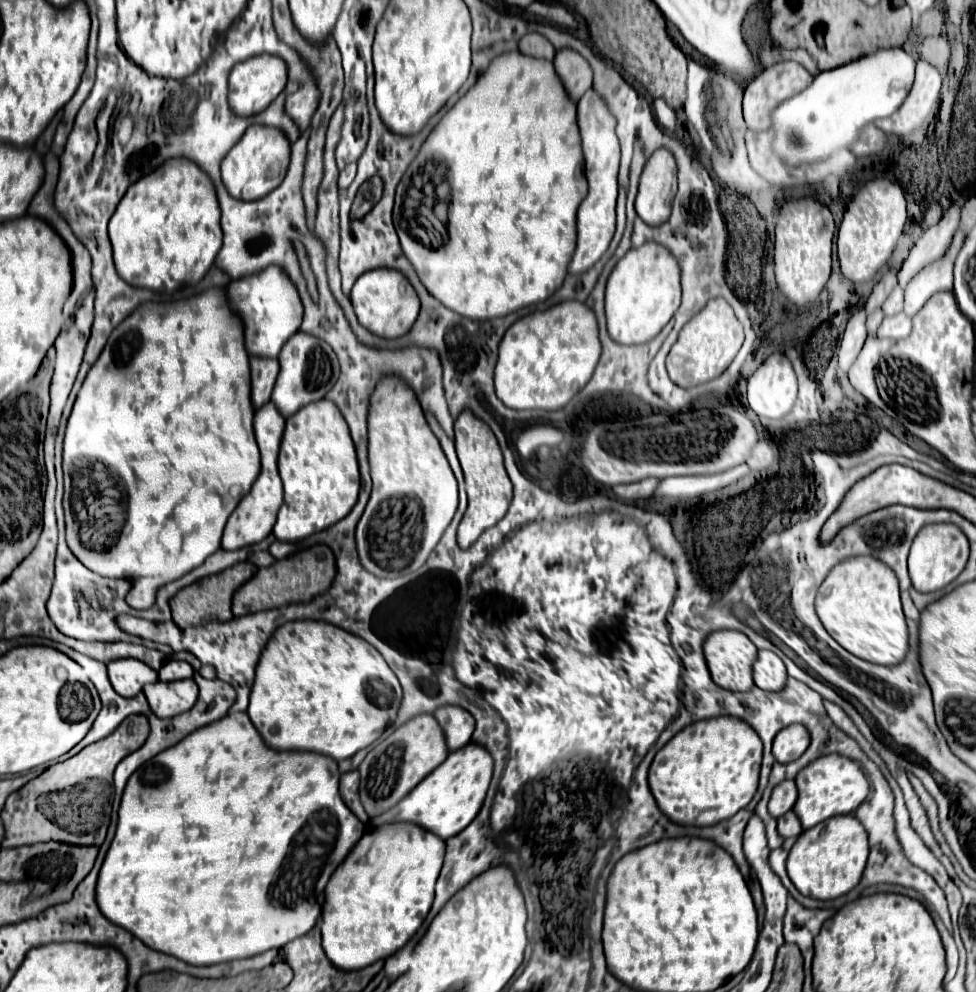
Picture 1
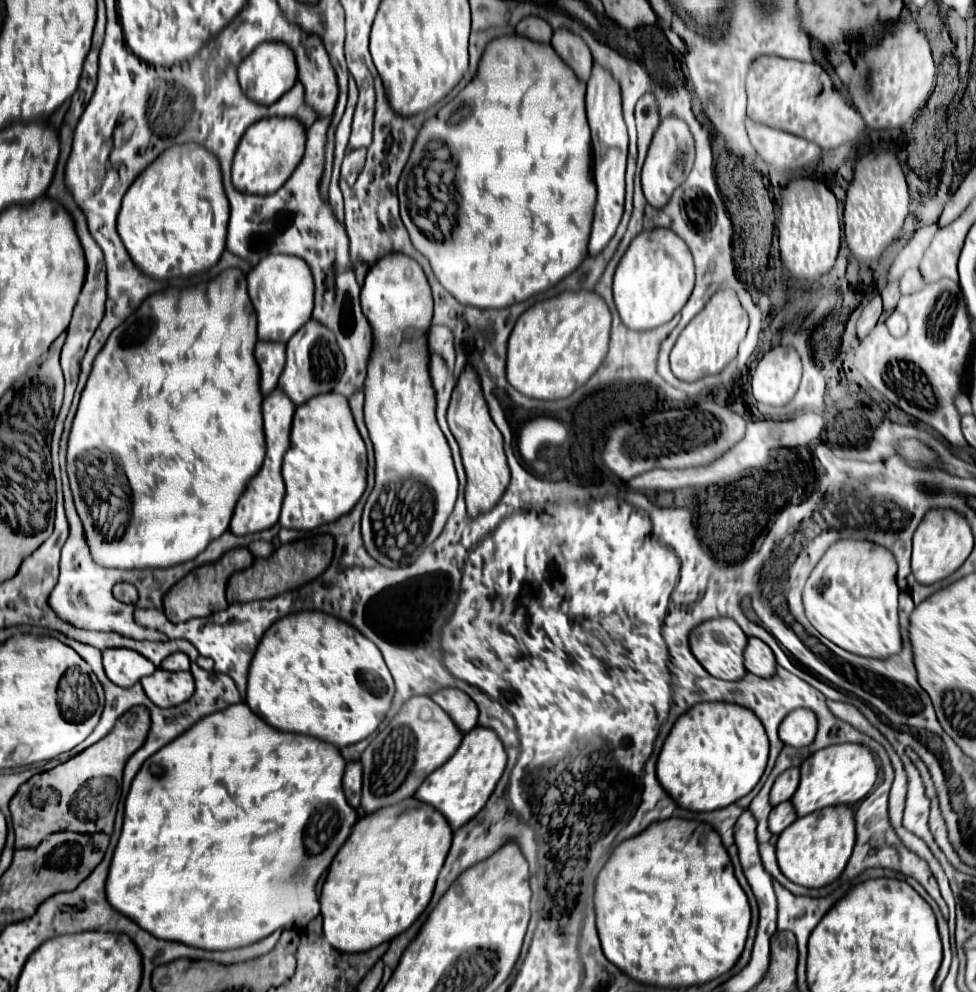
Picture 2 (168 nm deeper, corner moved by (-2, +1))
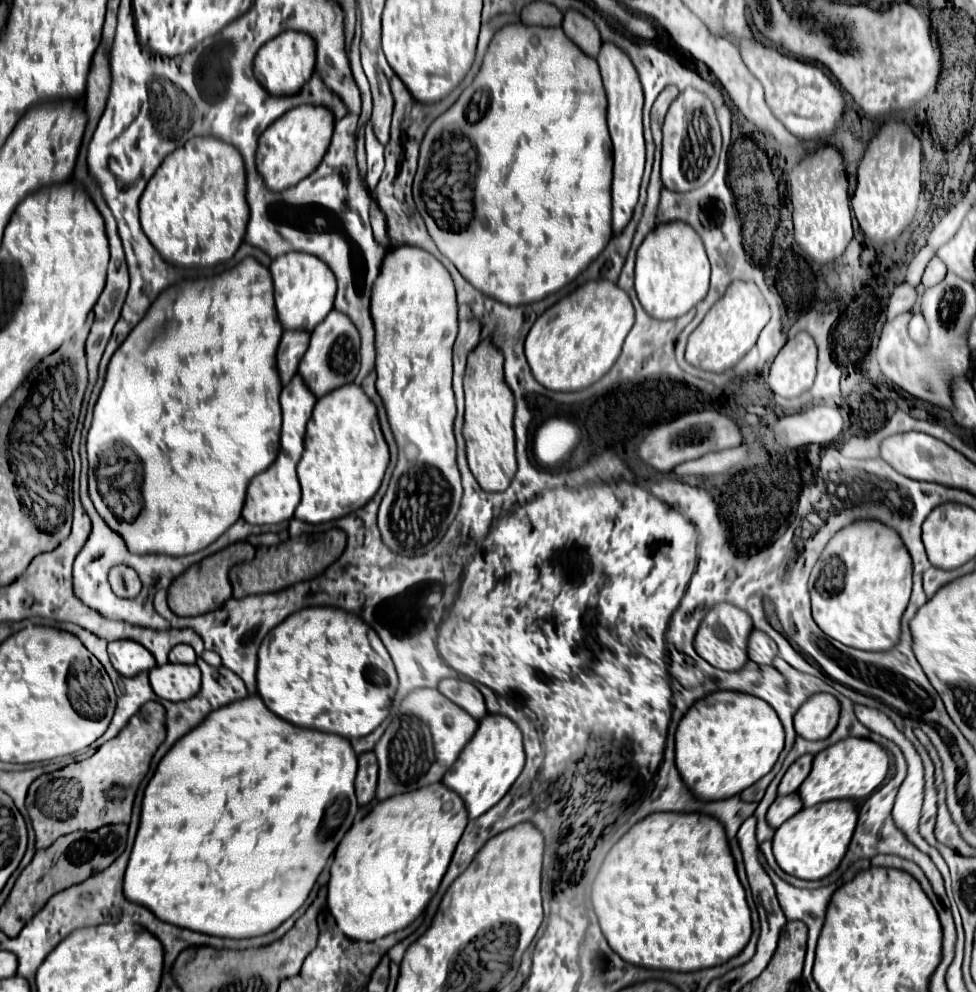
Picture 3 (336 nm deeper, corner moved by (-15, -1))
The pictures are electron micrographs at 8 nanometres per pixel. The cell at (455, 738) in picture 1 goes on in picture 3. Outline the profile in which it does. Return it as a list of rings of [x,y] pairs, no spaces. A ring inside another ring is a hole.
[[[442,679],[438,685],[438,691],[446,695],[452,703],[468,711],[476,721],[480,721],[488,711],[484,705],[482,693],[470,683],[470,681],[460,681],[460,679]]]

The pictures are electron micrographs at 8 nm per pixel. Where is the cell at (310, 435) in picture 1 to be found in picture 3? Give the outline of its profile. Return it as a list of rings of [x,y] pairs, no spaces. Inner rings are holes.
[[[348,383],[338,387],[336,391],[324,395],[314,405],[314,413],[308,421],[306,439],[304,439],[304,455],[298,463],[298,479],[302,487],[302,501],[296,507],[294,517],[306,523],[326,523],[340,519],[360,507],[364,507],[372,495],[378,491],[386,467],[390,463],[390,449],[382,435],[376,405],[366,397],[364,389],[356,383]]]

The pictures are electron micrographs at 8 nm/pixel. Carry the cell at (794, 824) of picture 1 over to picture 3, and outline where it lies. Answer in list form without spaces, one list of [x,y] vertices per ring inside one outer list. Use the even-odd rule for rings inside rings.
[[[798,793],[792,795],[784,795],[784,797],[776,797],[774,803],[770,805],[768,813],[766,813],[766,821],[776,829],[780,827],[786,819],[790,819],[792,815],[796,815],[802,809],[802,801],[798,797]]]

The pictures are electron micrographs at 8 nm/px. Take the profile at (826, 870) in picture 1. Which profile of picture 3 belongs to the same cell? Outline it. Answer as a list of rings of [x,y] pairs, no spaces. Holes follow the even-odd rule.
[[[832,799],[816,807],[804,807],[788,823],[782,823],[772,837],[772,853],[776,863],[788,875],[800,879],[822,879],[830,875],[842,861],[858,821],[856,805],[850,799]]]

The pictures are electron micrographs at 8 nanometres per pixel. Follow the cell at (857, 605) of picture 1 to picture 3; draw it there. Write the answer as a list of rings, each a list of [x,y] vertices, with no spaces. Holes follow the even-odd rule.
[[[876,519],[850,523],[826,543],[810,573],[808,591],[812,597],[812,617],[826,635],[854,649],[888,651],[900,639],[900,619],[912,591],[912,559],[896,531],[884,527],[884,523],[876,523]]]

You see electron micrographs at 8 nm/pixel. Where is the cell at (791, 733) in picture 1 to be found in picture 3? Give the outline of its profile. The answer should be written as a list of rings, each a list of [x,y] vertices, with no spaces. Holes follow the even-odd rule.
[[[830,693],[812,695],[794,715],[794,729],[800,737],[818,741],[826,739],[840,717],[840,703]]]

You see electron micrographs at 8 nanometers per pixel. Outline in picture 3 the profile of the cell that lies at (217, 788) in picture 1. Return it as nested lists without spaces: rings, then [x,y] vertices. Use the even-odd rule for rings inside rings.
[[[248,695],[248,699],[242,699],[240,703],[228,703],[228,707],[220,707],[220,711],[212,711],[200,727],[194,727],[184,735],[184,739],[178,739],[168,755],[160,761],[154,777],[150,779],[144,801],[142,801],[142,817],[138,835],[134,841],[134,849],[130,855],[130,863],[124,875],[124,895],[128,901],[148,907],[156,917],[186,927],[198,933],[216,935],[216,937],[232,937],[232,939],[244,939],[244,937],[256,937],[274,931],[280,923],[284,923],[296,909],[302,907],[306,897],[310,895],[320,871],[326,865],[326,859],[346,831],[352,827],[354,815],[358,811],[356,795],[354,795],[354,777],[356,777],[356,753],[348,739],[332,733],[312,731],[312,729],[300,729],[296,725],[286,723],[278,715],[272,715],[268,707],[264,707],[264,701],[260,695]]]

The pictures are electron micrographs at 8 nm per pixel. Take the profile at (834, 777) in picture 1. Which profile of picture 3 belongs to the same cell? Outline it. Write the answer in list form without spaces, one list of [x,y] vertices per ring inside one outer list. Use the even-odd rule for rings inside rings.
[[[848,737],[826,747],[814,757],[812,771],[808,779],[804,779],[804,783],[800,785],[798,795],[804,807],[812,807],[830,799],[864,799],[882,785],[886,775],[888,775],[886,751],[874,741]]]

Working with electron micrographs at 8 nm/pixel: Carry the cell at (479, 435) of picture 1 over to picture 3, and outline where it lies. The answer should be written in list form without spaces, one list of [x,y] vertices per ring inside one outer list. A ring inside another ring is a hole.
[[[482,339],[468,355],[464,373],[466,393],[466,417],[462,435],[466,439],[466,457],[470,471],[484,491],[504,491],[516,473],[514,455],[514,395],[504,381],[504,357],[502,351],[492,345],[492,339]]]

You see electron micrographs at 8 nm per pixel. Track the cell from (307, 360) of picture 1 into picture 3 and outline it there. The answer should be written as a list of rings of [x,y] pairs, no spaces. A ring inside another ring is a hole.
[[[332,309],[328,317],[312,331],[310,347],[300,361],[298,373],[304,377],[310,391],[316,397],[322,397],[346,383],[352,383],[358,375],[358,369],[360,369],[360,333],[344,313]],[[356,339],[358,339],[358,349],[356,349]]]

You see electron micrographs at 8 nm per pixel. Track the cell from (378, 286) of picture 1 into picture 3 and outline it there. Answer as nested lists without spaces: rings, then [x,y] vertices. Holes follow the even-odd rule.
[[[400,245],[388,251],[382,259],[380,275],[371,290],[370,312],[375,328],[376,390],[384,399],[388,421],[400,451],[398,465],[380,503],[378,527],[382,541],[394,553],[416,557],[428,553],[440,543],[458,513],[462,497],[462,483],[456,467],[456,441],[452,431],[456,417],[452,391],[452,345],[458,333],[454,281],[448,269],[434,255],[412,245]]]

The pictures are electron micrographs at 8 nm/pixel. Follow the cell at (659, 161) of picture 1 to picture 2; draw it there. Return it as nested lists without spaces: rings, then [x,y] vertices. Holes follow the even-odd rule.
[[[667,117],[661,121],[659,129],[653,135],[653,143],[649,147],[643,171],[641,171],[641,183],[643,183],[643,193],[647,197],[647,203],[655,209],[661,209],[673,195],[673,191],[685,181],[685,177],[691,171],[695,159],[695,147],[693,147],[693,137],[687,129],[687,125],[677,119],[677,117]]]

